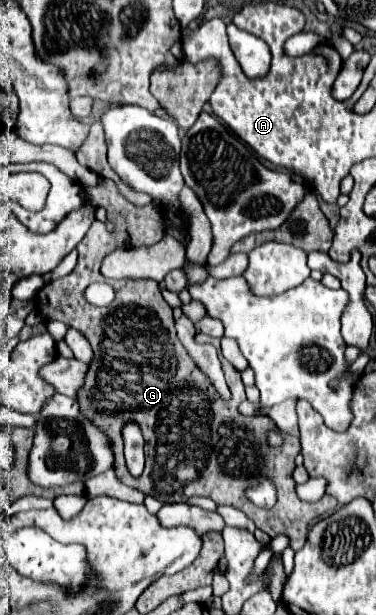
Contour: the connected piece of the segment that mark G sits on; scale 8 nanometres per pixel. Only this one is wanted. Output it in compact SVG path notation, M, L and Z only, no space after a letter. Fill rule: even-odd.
M100 177L94 187L86 187L86 197L90 201L96 201L96 205L106 207L106 219L114 225L114 233L110 233L106 229L104 221L94 221L92 227L88 229L88 233L84 235L84 239L76 247L78 265L74 267L72 273L44 285L36 293L36 309L44 321L56 319L56 321L66 323L68 327L78 329L92 345L94 361L90 363L90 367L86 371L82 389L76 393L76 401L78 401L84 417L92 425L96 425L100 431L104 431L106 437L110 439L112 451L114 451L116 477L124 485L130 485L130 487L142 491L144 495L152 495L162 503L180 503L180 501L188 501L190 497L210 497L218 505L232 505L232 507L240 509L242 513L246 513L256 523L256 527L260 527L270 537L284 533L290 539L290 547L294 551L298 551L306 543L310 523L326 513L332 513L336 509L336 499L332 499L330 495L324 495L320 499L320 503L304 503L304 501L296 499L296 491L294 491L296 483L292 479L292 469L294 469L294 457L300 453L300 441L284 439L282 447L278 447L278 449L268 447L266 431L276 427L272 423L272 419L244 417L244 415L236 413L236 407L244 399L244 385L242 385L240 373L226 359L222 361L222 369L224 369L228 387L232 391L232 401L220 403L214 387L208 383L208 379L204 379L204 373L192 363L192 359L188 359L188 353L184 351L182 343L178 341L176 331L174 331L172 307L164 301L164 297L160 293L160 285L156 281L152 281L152 279L106 279L100 273L102 259L108 253L129 247L150 247L162 239L164 231L160 229L160 223L162 223L160 207L156 207L154 203L142 207L128 203L118 193L114 181L104 179L104 177ZM92 281L106 281L116 289L116 299L110 307L94 307L84 301L82 289ZM130 421L140 425L144 441L146 441L146 445L144 445L146 469L138 479L126 471L124 455L122 455L122 427ZM260 475L272 475L276 489L278 489L278 503L268 511L260 511L258 507L252 507L252 503L248 503L248 499L244 499L244 487L250 487L252 483L256 483L256 479L260 479Z

